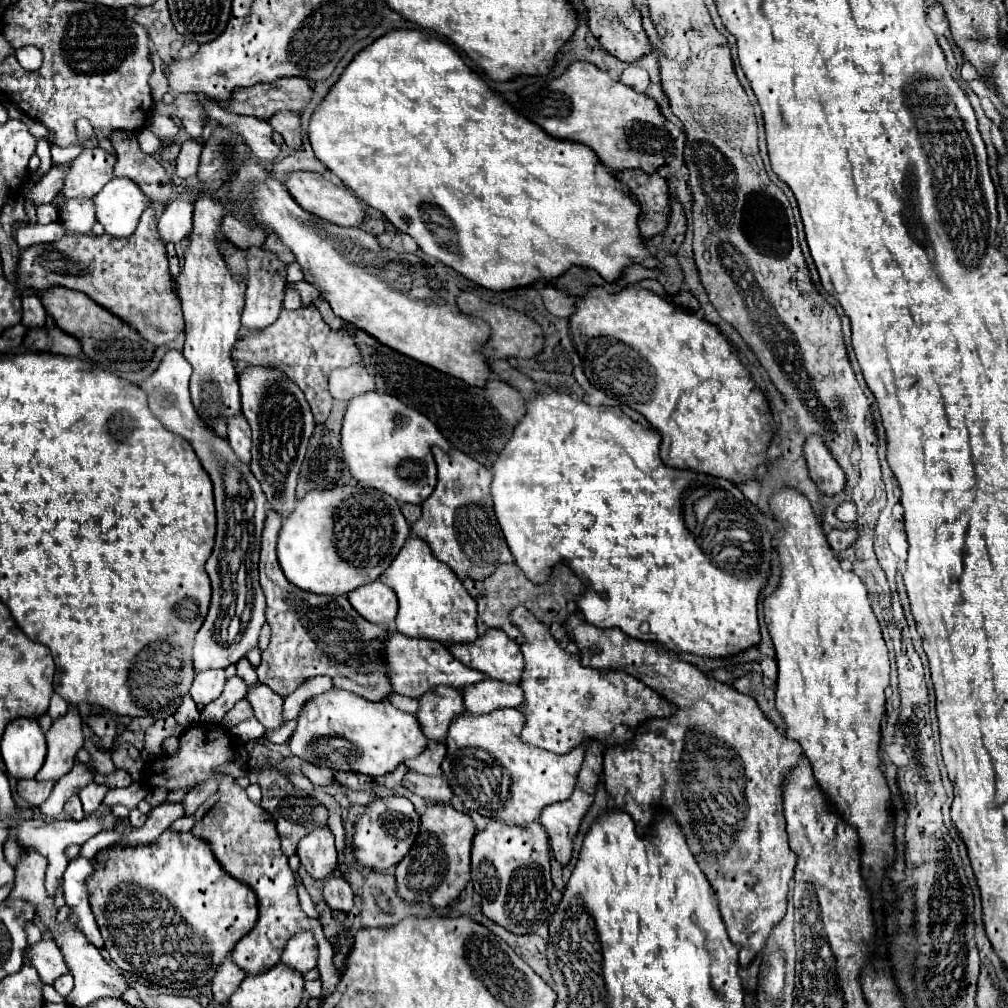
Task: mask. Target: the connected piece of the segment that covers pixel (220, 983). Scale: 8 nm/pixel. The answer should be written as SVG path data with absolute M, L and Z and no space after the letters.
M229 958L221 964L221 968L217 970L217 974L211 980L211 988L213 988L213 1000L217 1004L227 1004L229 996L239 988L239 984L245 980L245 972L233 964Z

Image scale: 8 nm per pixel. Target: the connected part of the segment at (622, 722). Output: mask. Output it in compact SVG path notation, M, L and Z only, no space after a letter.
M517 606L511 614L513 622L525 634L521 650L525 654L525 672L521 688L525 692L523 714L527 718L521 732L521 740L531 746L555 754L567 754L575 746L587 740L603 744L629 742L637 728L649 718L667 718L673 714L673 704L657 696L651 688L633 680L627 672L601 672L581 664L581 660L555 642L549 628L541 624L523 606Z

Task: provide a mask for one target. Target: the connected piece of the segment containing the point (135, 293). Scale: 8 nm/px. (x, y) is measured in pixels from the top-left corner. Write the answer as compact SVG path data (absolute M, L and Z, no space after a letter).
M151 206L143 212L137 232L129 238L115 238L109 234L67 234L59 242L33 244L21 250L15 278L21 288L35 292L45 292L53 286L79 290L135 326L137 332L155 346L175 340L185 328L177 284L169 274L165 244L157 232L157 218Z

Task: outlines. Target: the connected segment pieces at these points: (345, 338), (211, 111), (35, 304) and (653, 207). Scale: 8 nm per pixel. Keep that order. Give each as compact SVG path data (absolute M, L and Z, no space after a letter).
M305 306L299 310L281 310L281 316L275 324L261 332L247 332L241 336L233 350L233 364L237 374L243 372L243 368L249 366L263 366L263 368L277 368L283 374L289 376L291 382L295 382L301 392L305 394L315 424L323 424L333 408L333 396L327 388L327 378L335 368L345 368L361 362L361 352L355 344L355 326L345 324L341 330L331 330L325 320L321 318L319 310L315 306Z
M205 100L205 110L217 124L231 128L233 132L241 132L253 158L259 158L265 162L275 162L281 148L271 138L273 128L269 126L269 122L255 120L251 116L237 116L233 112L223 110L219 104L207 102L207 100Z
M25 294L23 296L23 324L31 328L41 328L45 324L45 308L41 304L41 298L37 294Z
M625 170L619 172L617 178L637 196L643 208L639 216L641 236L653 238L657 234L663 234L671 216L667 180L659 174L647 174L641 170Z

